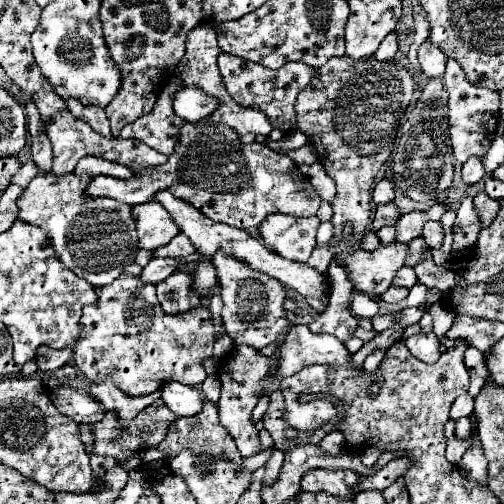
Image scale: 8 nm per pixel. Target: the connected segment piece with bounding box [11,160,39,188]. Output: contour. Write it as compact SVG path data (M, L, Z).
M29 160L29 162L25 162L25 164L19 168L19 172L13 176L11 184L17 184L17 186L21 186L21 188L27 188L29 182L37 176L37 172L39 172L39 168Z

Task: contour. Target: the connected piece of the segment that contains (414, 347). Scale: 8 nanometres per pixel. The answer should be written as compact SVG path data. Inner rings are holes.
M419 332L405 340L405 346L411 350L415 358L419 358L425 364L435 364L441 356L439 352L439 338L433 332Z

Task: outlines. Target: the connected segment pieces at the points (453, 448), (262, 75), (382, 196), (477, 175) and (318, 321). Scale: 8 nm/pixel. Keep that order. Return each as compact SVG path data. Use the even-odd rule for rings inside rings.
M449 438L447 440L447 458L453 462L453 464L459 464L461 462L461 456L465 454L465 450L471 446L471 440L457 440L457 438Z
M221 52L219 54L219 70L221 70L223 84L225 84L227 92L237 100L237 104L265 112L267 118L271 120L273 128L279 128L283 132L295 130L297 120L295 120L293 106L295 106L297 92L301 88L307 88L309 80L313 80L311 66L305 66L301 62L289 62L285 66L281 66L279 70L271 70L261 64L253 64L253 62L247 62L247 60L241 60L241 58Z
M387 178L379 180L375 184L375 190L373 190L375 204L389 204L389 202L393 202L393 198L395 198L395 190L393 190L391 180L387 180Z
M473 156L469 162L463 164L463 182L465 184L477 184L479 180L483 180L483 176L485 176L485 170L483 170L481 158Z
M335 260L331 262L327 276L331 280L331 294L329 304L323 314L317 314L313 322L309 324L309 330L313 334L333 334L339 342L347 342L353 338L357 330L357 318L351 312L351 292L353 284L347 278L345 268L341 268Z

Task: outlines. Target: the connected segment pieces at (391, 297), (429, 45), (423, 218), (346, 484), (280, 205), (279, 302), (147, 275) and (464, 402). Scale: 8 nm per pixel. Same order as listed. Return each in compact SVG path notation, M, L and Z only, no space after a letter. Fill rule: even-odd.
M391 286L391 288L381 296L381 300L383 300L383 302L401 302L403 298L407 298L407 294L409 294L409 290L407 290L407 288Z
M425 40L419 46L419 64L421 64L421 70L427 78L443 74L445 72L445 62L447 62L445 54L431 40Z
M435 204L431 206L429 210L423 210L423 212L409 212L409 214L403 214L397 224L395 224L395 242L401 242L401 244L407 244L411 242L413 238L419 238L421 236L421 230L423 230L423 224L429 222L429 220L439 220L445 212L445 206L441 204Z
M315 468L315 470L309 470L301 478L301 490L333 492L333 494L337 494L341 498L353 498L355 492L351 490L351 486L357 480L359 480L359 476L353 470L323 470L323 468Z
M187 122L181 128L179 142L161 166L145 168L129 180L111 176L95 176L89 184L91 196L105 196L127 202L131 206L151 202L159 190L167 190L215 222L235 228L257 228L265 216L281 212L289 216L313 216L319 210L321 198L309 180L287 160L287 156L273 152L267 144L239 142L239 134L225 124Z
M217 252L213 264L217 268L221 298L223 298L221 318L233 342L247 344L255 350L261 350L267 344L277 342L277 338L281 338L289 330L287 312L283 310L283 300L285 300L283 284L279 280L265 276L263 272L253 272L247 264L227 258L223 252Z
M153 258L141 272L141 280L143 282L161 282L165 280L167 276L175 274L179 270L179 260L177 258Z
M461 394L451 406L451 418L457 420L457 418L463 418L463 416L471 416L471 414L473 414L473 396Z

